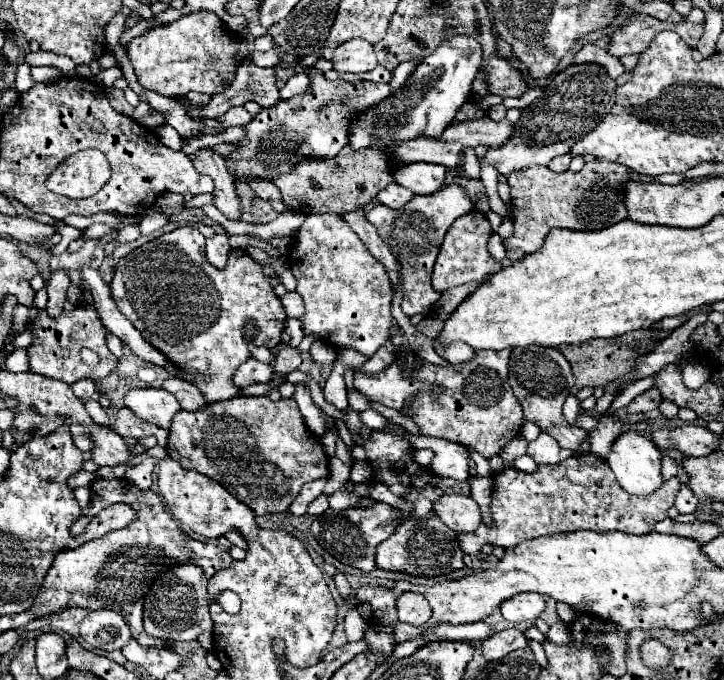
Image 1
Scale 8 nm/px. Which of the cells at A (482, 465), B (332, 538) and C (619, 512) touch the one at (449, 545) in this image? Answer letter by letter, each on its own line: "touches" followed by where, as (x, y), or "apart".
A: apart
B: touches (382, 541)
C: touches (458, 543)

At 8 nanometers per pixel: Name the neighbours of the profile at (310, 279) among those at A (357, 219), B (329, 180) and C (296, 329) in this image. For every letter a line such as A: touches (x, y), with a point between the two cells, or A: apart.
A: touches (367, 248)
B: touches (324, 212)
C: touches (303, 326)

